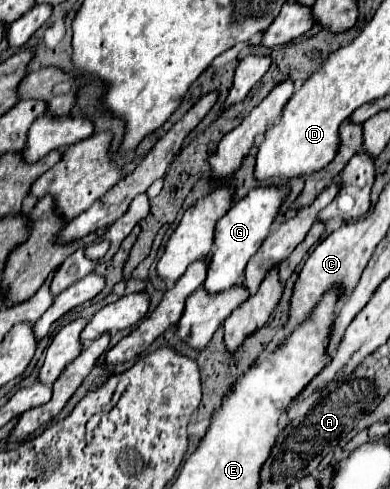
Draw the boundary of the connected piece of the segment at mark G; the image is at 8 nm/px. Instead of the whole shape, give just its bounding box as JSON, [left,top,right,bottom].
[203,187,287,295]

